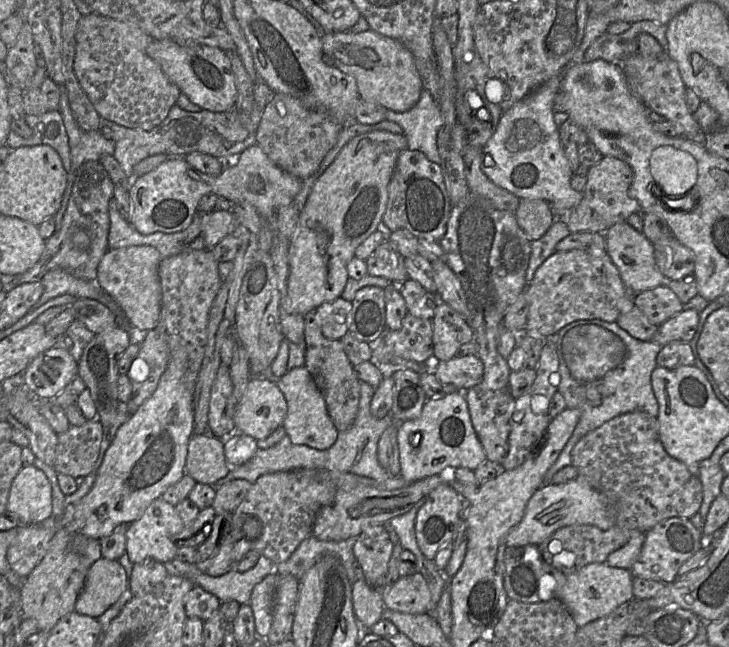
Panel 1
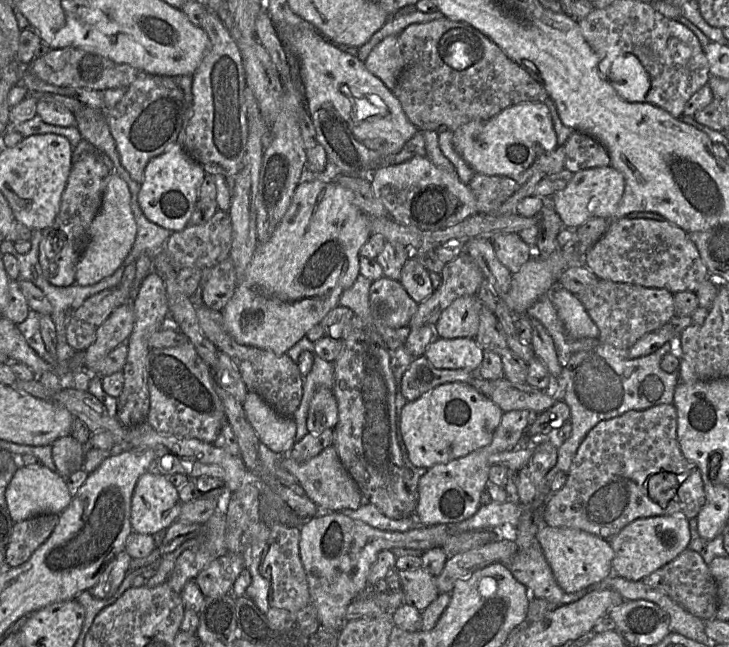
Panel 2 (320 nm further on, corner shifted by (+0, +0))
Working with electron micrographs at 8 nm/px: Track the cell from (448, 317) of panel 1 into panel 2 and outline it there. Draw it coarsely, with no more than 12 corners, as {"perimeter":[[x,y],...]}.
{"perimeter":[[456,299],[436,323],[439,338],[474,338],[483,303]]}

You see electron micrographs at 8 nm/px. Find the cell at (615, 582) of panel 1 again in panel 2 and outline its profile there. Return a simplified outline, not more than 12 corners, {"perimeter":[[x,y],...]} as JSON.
{"perimeter":[[542,526],[536,536],[567,593],[611,576],[609,541]]}

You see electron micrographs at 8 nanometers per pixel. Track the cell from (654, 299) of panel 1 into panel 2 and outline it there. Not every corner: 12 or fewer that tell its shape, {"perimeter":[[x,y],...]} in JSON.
{"perimeter":[[599,279],[576,296],[599,341],[629,349],[675,315],[673,293]]}

